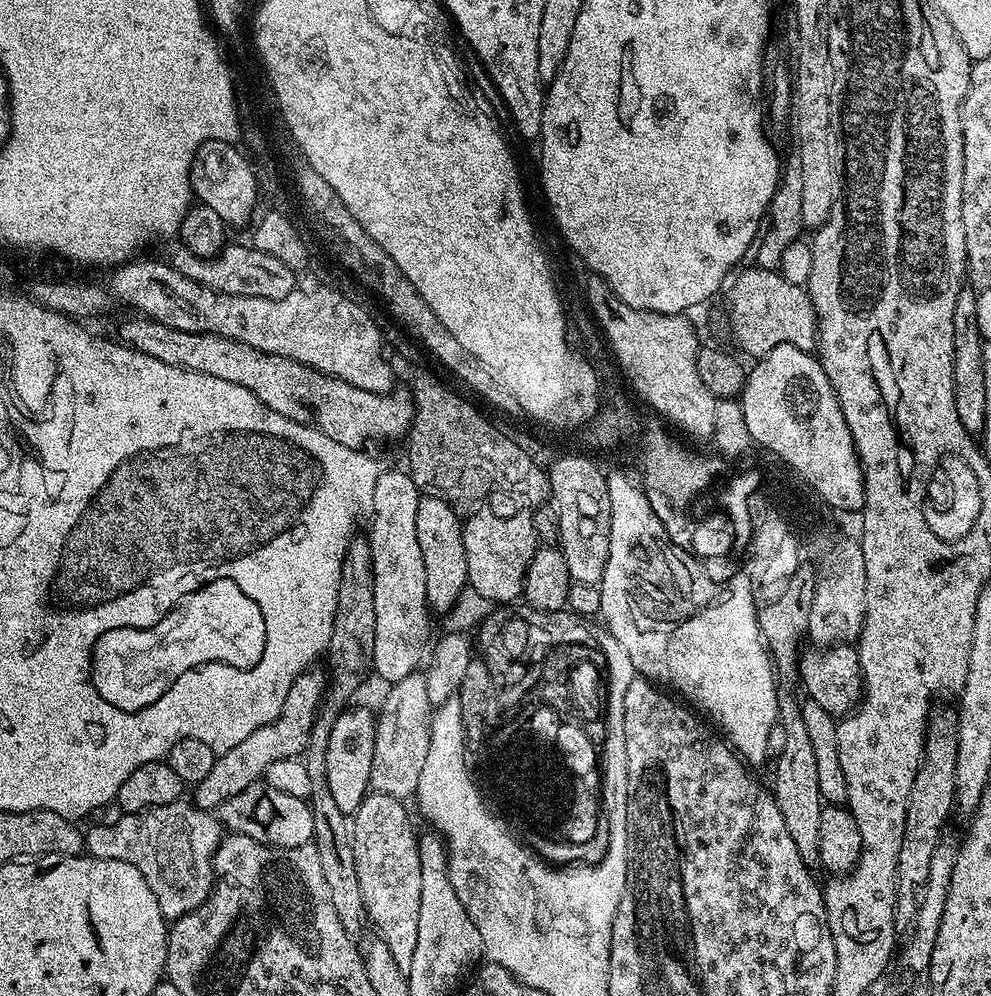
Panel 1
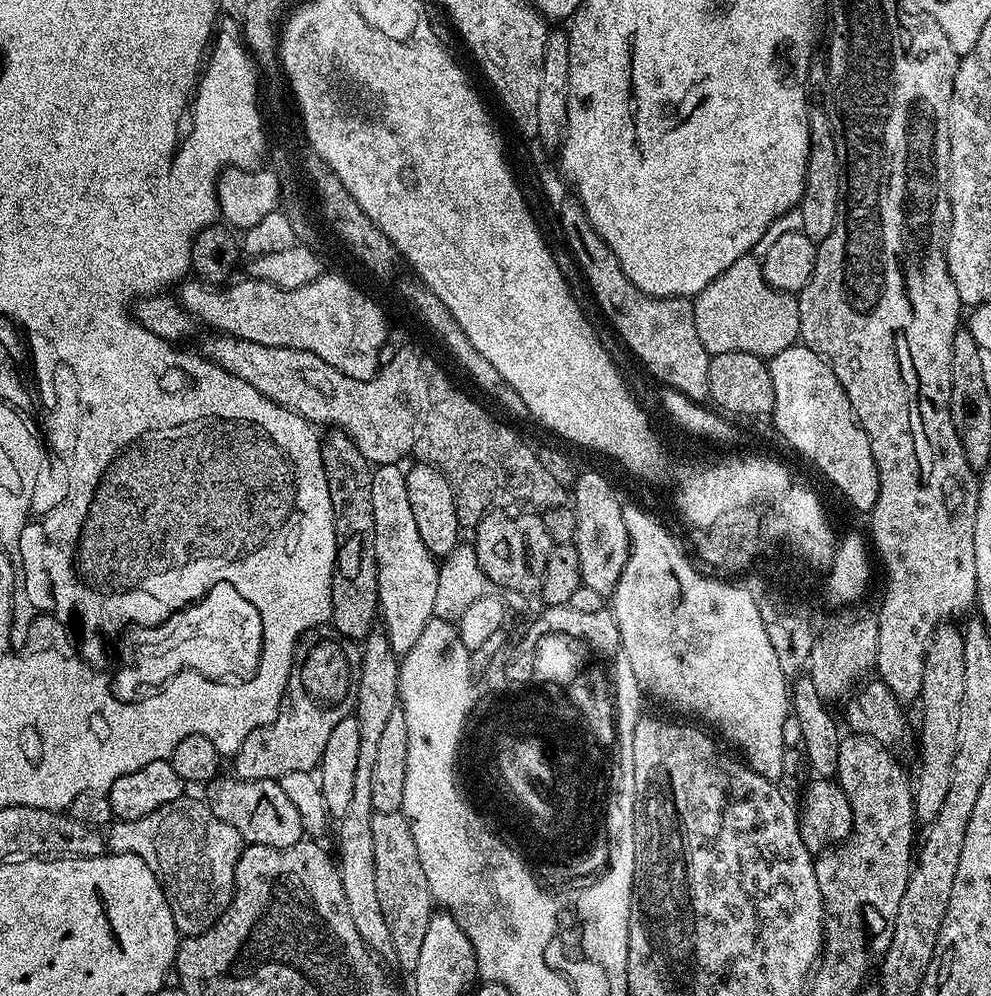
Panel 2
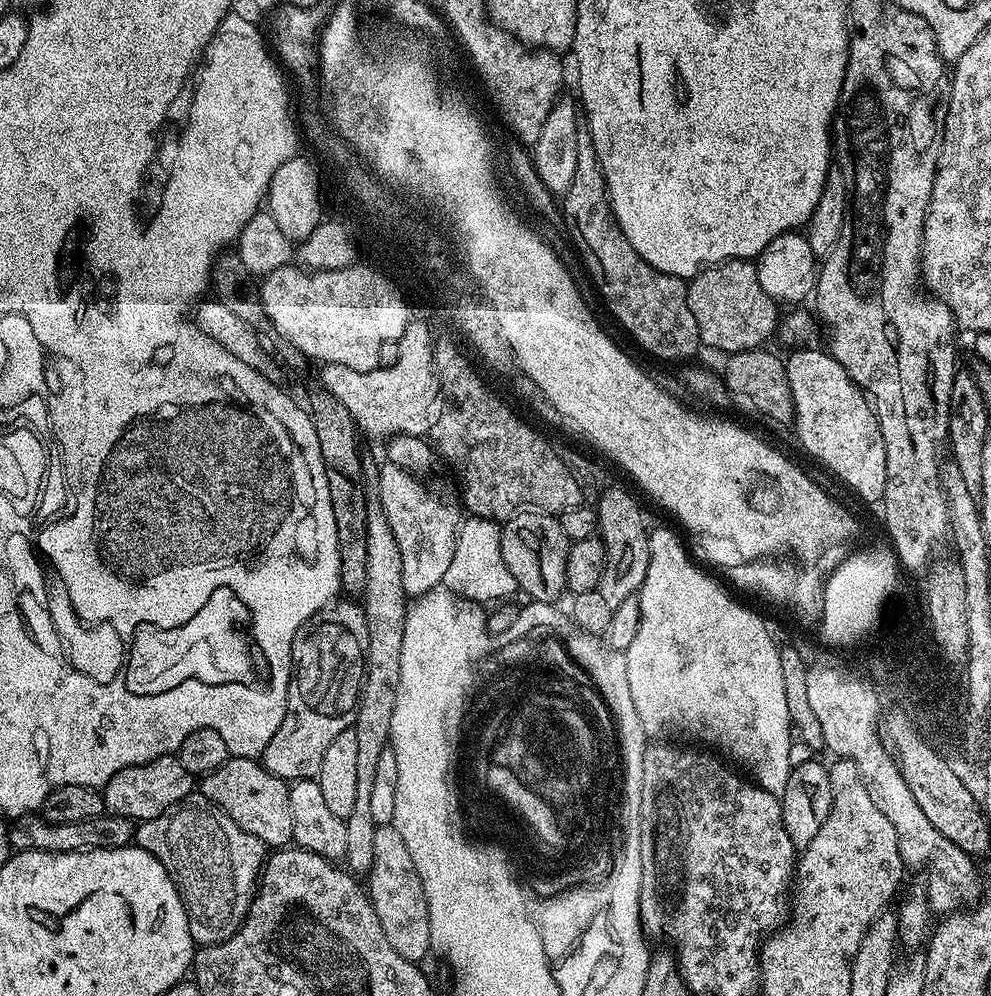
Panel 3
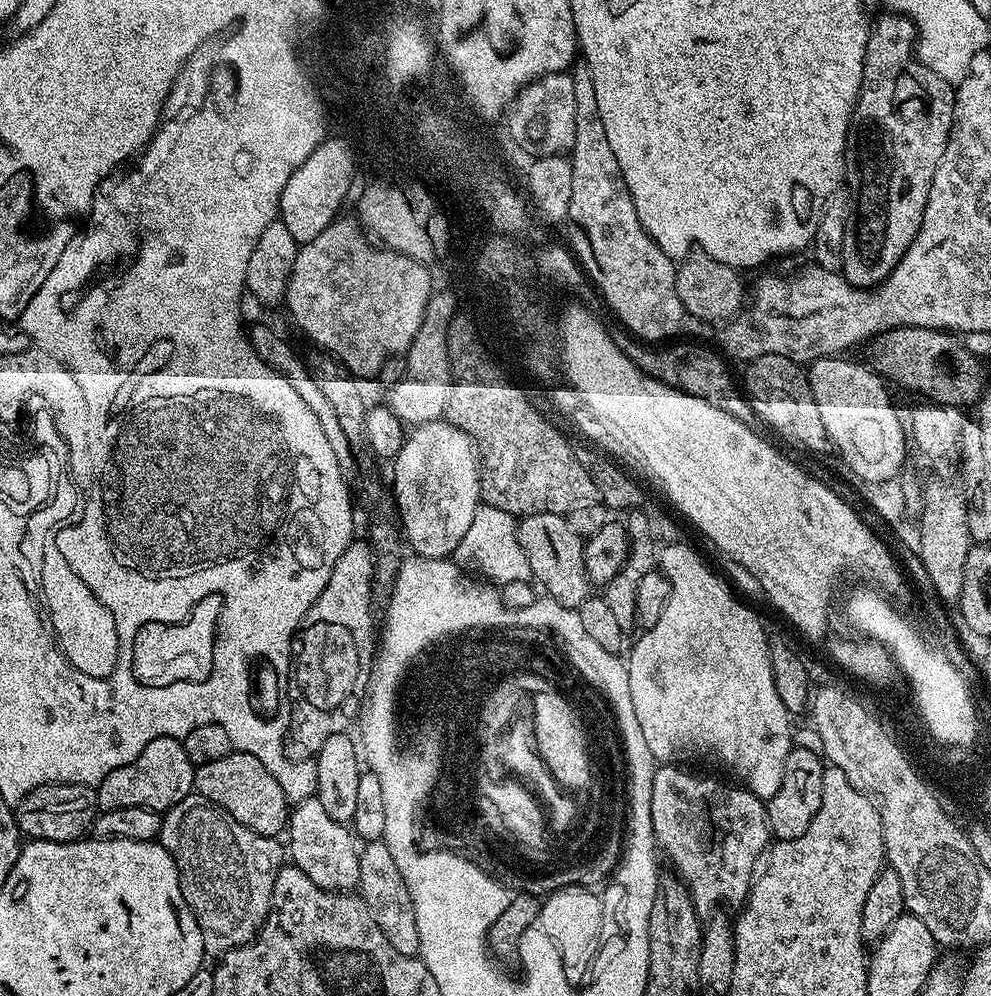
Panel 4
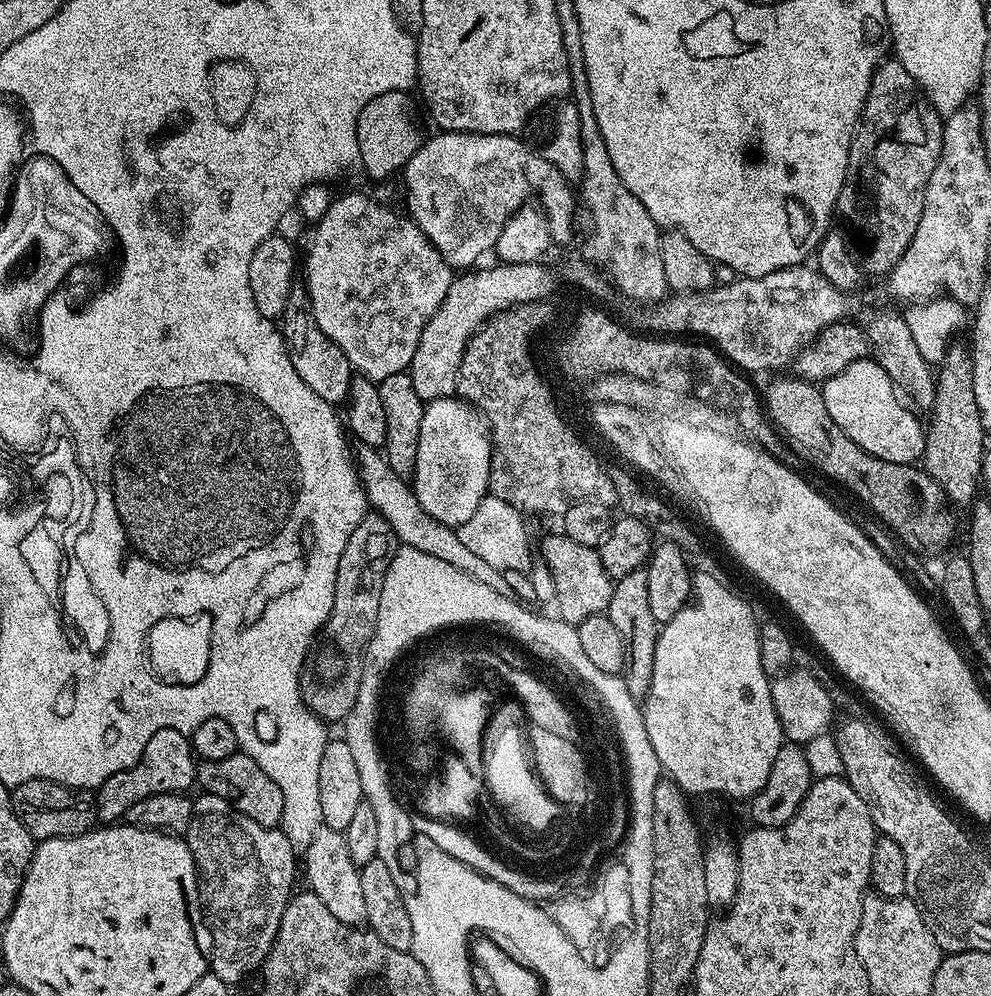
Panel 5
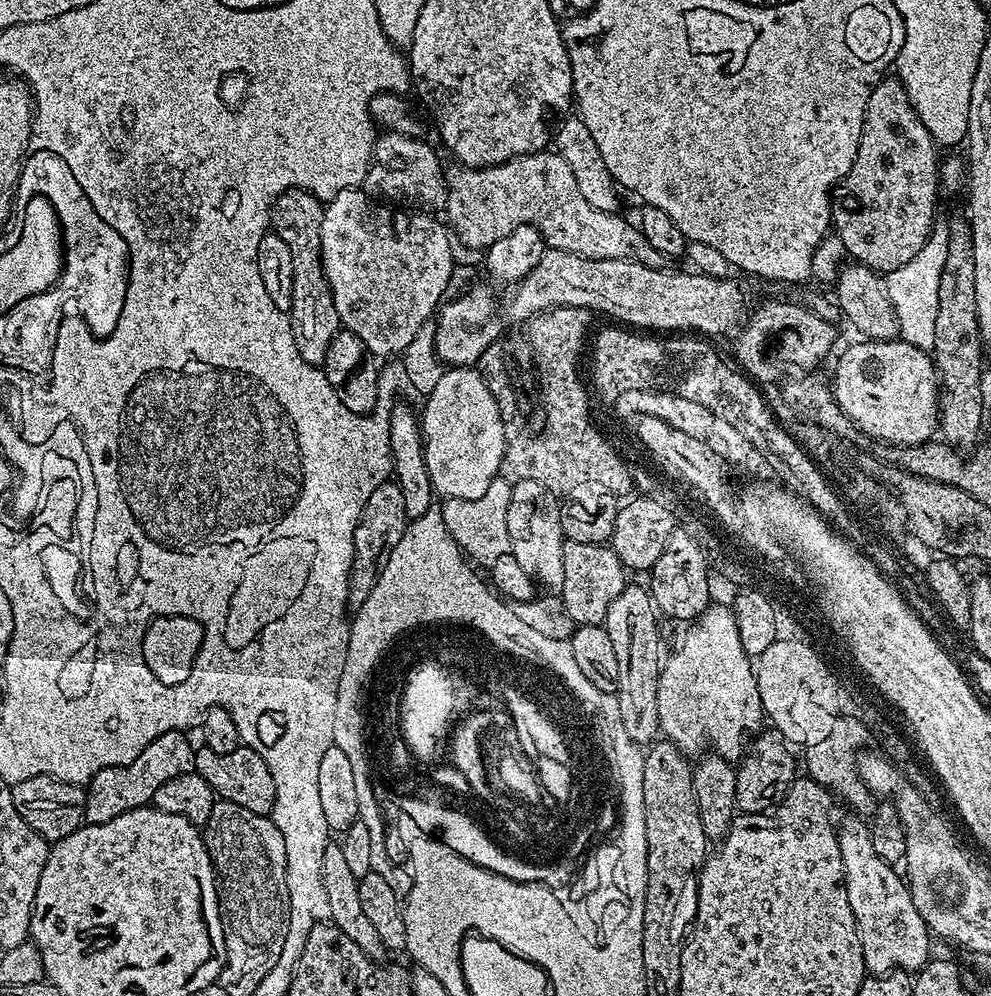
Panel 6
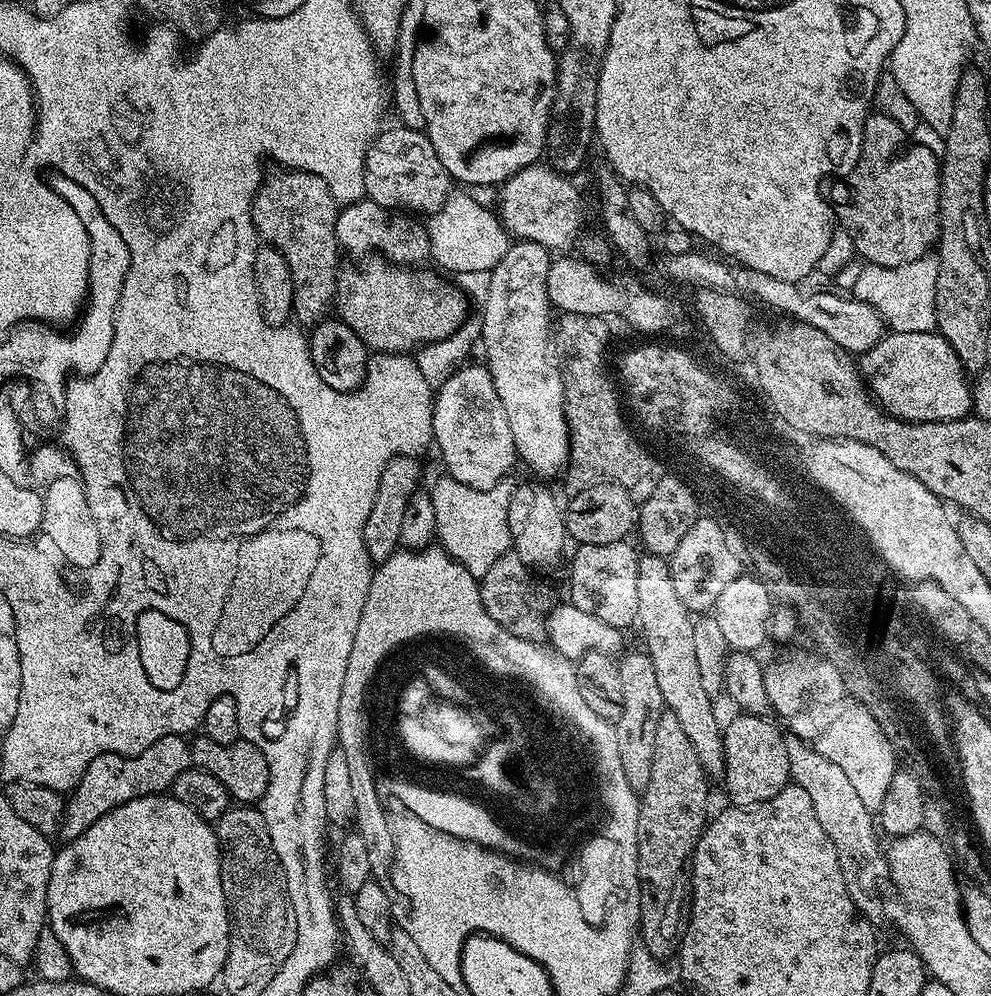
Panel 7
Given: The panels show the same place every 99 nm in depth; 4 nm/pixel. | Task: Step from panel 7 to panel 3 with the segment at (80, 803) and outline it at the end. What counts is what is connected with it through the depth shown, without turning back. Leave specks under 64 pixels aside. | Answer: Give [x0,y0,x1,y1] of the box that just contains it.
[102,754,194,822]

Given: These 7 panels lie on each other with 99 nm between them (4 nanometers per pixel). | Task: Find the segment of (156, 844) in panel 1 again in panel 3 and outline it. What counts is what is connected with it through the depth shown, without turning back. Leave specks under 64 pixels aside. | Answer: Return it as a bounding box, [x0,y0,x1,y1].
[134,794,266,945]

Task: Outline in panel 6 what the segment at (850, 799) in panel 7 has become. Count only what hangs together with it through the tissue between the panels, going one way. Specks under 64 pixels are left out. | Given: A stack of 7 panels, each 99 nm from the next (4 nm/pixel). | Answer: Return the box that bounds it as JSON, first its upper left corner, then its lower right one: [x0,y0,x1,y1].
[836,814,934,976]

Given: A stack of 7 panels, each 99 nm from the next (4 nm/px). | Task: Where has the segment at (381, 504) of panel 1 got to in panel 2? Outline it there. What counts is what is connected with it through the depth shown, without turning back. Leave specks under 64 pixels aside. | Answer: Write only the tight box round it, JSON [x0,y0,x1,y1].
[372,464,440,654]

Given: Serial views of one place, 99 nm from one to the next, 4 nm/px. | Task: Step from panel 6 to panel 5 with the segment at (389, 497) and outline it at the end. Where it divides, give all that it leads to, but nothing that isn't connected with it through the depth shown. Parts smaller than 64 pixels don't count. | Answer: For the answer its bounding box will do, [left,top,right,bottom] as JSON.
[300,514,398,722]

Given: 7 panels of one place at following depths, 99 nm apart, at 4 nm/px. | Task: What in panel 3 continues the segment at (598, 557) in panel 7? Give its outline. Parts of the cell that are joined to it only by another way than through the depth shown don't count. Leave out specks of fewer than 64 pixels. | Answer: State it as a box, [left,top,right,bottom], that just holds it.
[500,512,568,601]

